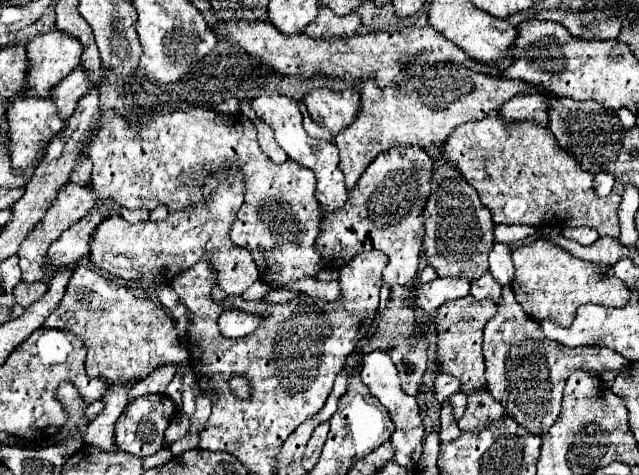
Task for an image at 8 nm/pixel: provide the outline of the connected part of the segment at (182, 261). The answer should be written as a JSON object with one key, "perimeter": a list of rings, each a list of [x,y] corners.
{"perimeter":[[[221,166],[217,176],[219,186],[209,196],[209,202],[201,202],[197,206],[169,212],[165,220],[159,222],[139,222],[129,224],[119,214],[107,216],[95,234],[91,236],[91,250],[89,256],[93,264],[117,278],[127,280],[141,280],[143,288],[149,288],[153,282],[169,284],[175,274],[193,266],[201,258],[213,262],[217,270],[219,286],[229,294],[243,294],[255,280],[257,280],[257,266],[249,250],[235,246],[229,238],[229,226],[235,220],[239,206],[243,204],[245,186],[241,170],[233,170],[233,166]]]}

